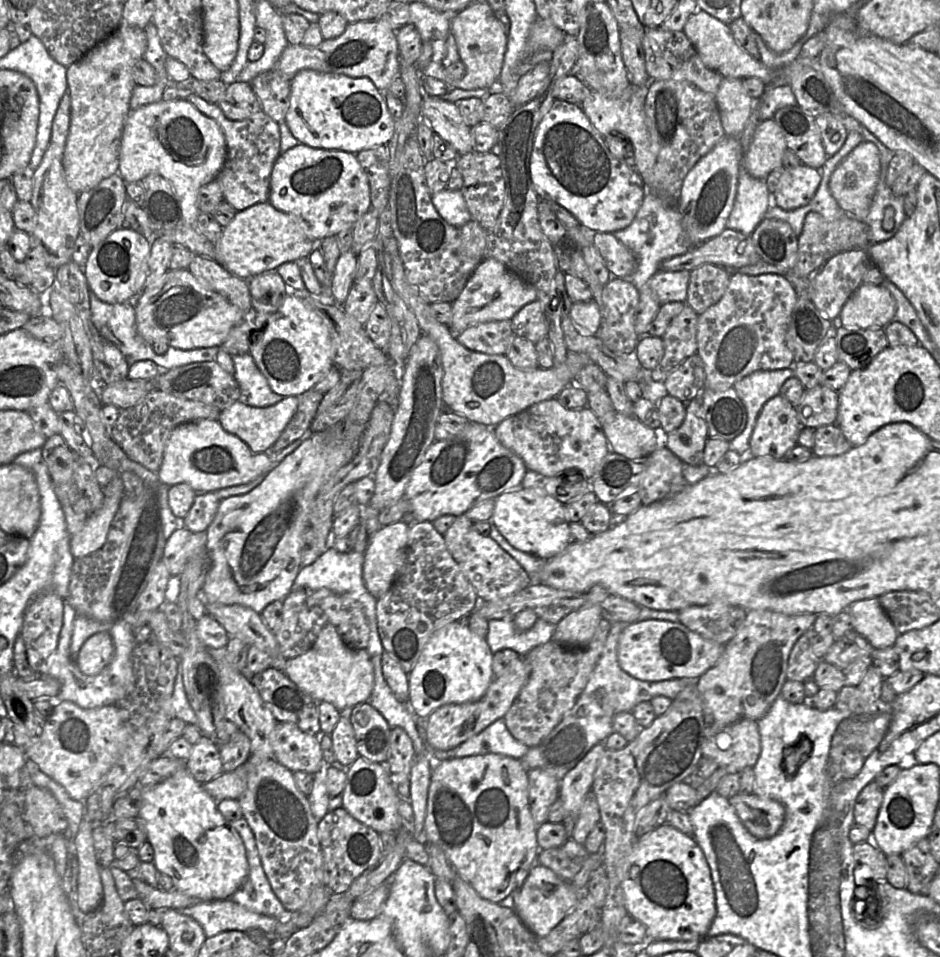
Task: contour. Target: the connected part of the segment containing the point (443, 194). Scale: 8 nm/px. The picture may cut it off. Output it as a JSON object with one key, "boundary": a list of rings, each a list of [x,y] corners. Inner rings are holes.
{"boundary":[[[444,189],[432,195],[432,203],[438,214],[450,225],[457,228],[472,219],[460,190]]]}

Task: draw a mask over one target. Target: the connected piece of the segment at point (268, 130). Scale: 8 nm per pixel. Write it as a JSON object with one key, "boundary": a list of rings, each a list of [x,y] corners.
{"boundary":[[[195,94],[186,100],[193,104],[202,114],[214,120],[220,127],[226,142],[226,159],[217,175],[224,200],[237,212],[257,203],[269,201],[271,173],[275,161],[280,156],[279,123],[269,117],[263,110],[253,117],[241,120],[229,120],[216,104],[211,104]]]}

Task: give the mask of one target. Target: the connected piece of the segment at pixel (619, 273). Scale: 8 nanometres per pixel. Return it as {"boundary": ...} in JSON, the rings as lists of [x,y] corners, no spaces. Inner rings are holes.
{"boundary":[[[595,232],[593,244],[603,257],[612,277],[629,277],[636,271],[638,265],[636,256],[612,233]]]}

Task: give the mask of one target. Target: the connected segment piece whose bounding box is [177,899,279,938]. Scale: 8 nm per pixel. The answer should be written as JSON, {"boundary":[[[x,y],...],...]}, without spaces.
{"boundary":[[[232,899],[200,901],[177,910],[199,922],[207,938],[227,930],[248,932],[258,928],[274,933],[279,924],[276,918],[250,911]]]}

